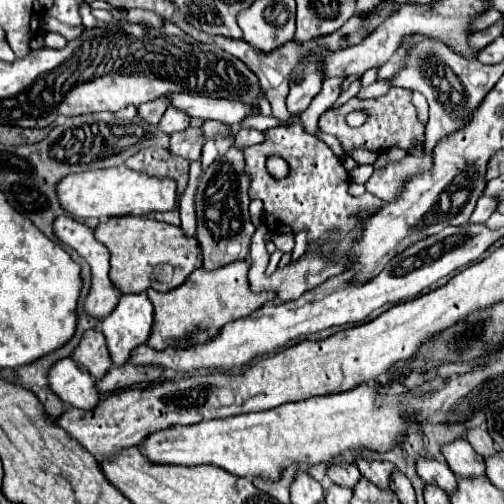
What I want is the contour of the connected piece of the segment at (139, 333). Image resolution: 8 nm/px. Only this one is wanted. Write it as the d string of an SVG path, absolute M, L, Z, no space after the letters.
M140 292L140 294L124 294L120 298L120 302L112 310L112 314L102 320L102 334L106 336L108 350L110 350L110 356L112 356L114 366L124 366L130 360L132 352L140 344L146 344L148 342L150 332L152 332L152 322L154 322L154 308L152 308L152 302L146 296L146 292Z

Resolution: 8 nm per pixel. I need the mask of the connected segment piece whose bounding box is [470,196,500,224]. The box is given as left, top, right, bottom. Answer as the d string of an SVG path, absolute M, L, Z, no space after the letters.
M482 196L482 198L478 200L478 204L476 204L476 210L474 210L474 214L472 214L470 222L474 222L474 224L478 224L478 222L486 222L486 220L492 216L492 212L496 210L498 202L500 202L498 198Z

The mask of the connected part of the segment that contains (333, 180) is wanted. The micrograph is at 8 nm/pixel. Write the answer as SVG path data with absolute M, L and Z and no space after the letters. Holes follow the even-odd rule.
M294 122L290 126L278 126L278 128L270 128L264 132L266 134L266 142L264 144L256 144L256 146L248 146L244 150L246 154L246 172L252 176L250 182L250 198L258 198L264 202L264 214L266 214L266 222L268 228L272 232L276 232L276 228L288 228L288 232L292 236L296 236L298 232L308 232L308 244L312 244L314 240L318 240L324 232L334 230L338 232L336 238L332 238L330 242L322 244L322 254L328 254L338 240L348 234L348 230L358 222L358 218L354 216L358 210L378 210L380 208L380 200L364 194L360 198L354 198L348 194L348 184L350 184L350 176L346 172L346 168L342 166L342 160L318 138L314 138L312 134L306 134L302 130L300 122ZM270 154L278 154L282 158L286 158L290 172L286 178L272 178L272 174L266 170L266 156Z

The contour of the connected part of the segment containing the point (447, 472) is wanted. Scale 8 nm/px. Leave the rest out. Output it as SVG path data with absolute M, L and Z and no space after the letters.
M418 456L416 458L416 472L424 482L436 482L436 486L446 490L448 494L450 494L450 490L454 490L456 476L442 460L436 460L430 456Z

